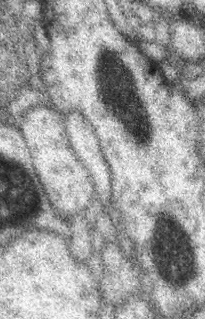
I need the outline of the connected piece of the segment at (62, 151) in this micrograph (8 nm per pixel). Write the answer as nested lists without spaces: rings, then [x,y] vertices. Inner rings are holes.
[[[45,102],[24,112],[19,118],[19,123],[22,123],[22,134],[30,148],[33,169],[36,170],[40,184],[48,194],[46,198],[52,204],[52,208],[56,208],[56,214],[62,220],[72,220],[74,214],[78,216],[80,210],[84,210],[90,204],[94,196],[94,185],[86,167],[71,148],[64,118],[64,115],[56,112]]]

